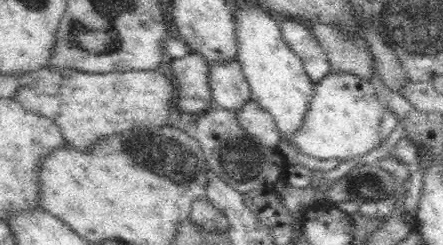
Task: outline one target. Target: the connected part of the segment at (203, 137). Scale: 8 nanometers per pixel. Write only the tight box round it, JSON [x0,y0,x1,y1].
[195,107,287,195]

